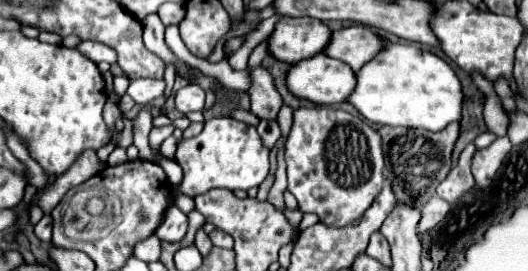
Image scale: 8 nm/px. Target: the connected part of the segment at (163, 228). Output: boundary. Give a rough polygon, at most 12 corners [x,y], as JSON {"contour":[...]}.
{"contour":[[174,205],[166,211],[156,235],[180,241],[188,217]]}

